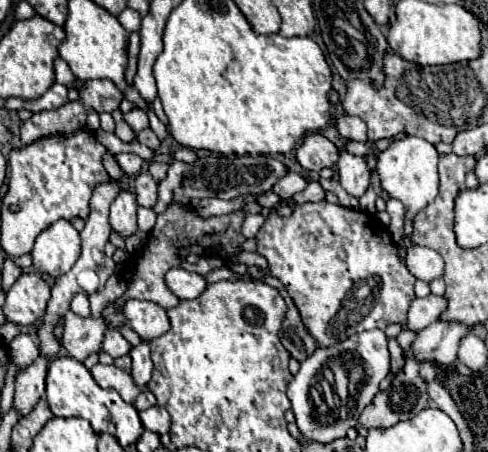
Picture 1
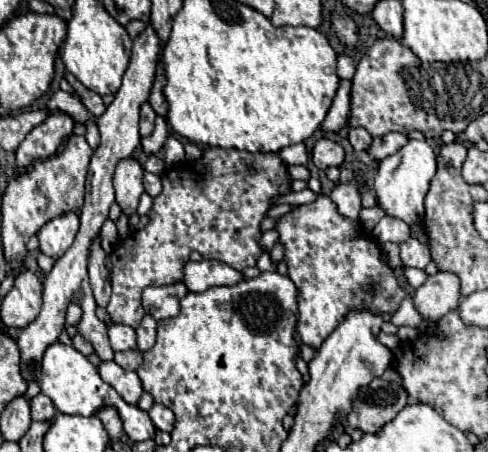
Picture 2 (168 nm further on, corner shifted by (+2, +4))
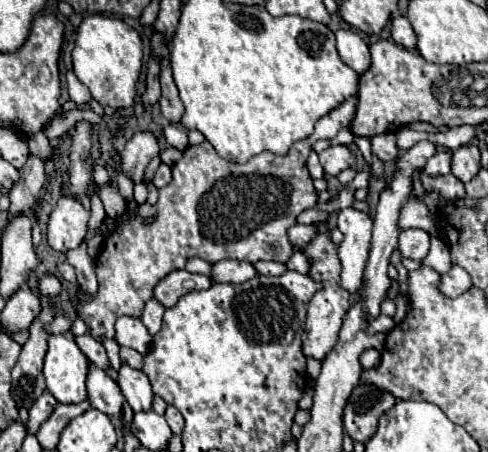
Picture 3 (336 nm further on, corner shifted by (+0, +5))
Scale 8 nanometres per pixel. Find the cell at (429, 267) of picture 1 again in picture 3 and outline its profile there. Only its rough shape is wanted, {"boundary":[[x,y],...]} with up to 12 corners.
{"boundary":[[402,229],[398,249],[404,257],[422,261],[430,235],[422,229]]}

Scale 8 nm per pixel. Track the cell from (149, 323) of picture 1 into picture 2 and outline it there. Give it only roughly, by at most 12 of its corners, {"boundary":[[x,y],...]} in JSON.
{"boundary":[[182,282],[142,292],[142,306],[154,320],[174,318],[188,290]]}

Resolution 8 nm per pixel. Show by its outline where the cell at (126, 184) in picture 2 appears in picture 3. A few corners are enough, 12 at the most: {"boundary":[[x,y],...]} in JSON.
{"boundary":[[136,131],[122,151],[122,167],[142,183],[160,145],[152,131]]}

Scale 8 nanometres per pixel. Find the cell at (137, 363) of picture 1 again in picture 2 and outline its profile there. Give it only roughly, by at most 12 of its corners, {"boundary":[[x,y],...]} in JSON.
{"boundary":[[152,316],[136,328],[138,350],[150,350],[156,340],[156,320]]}

